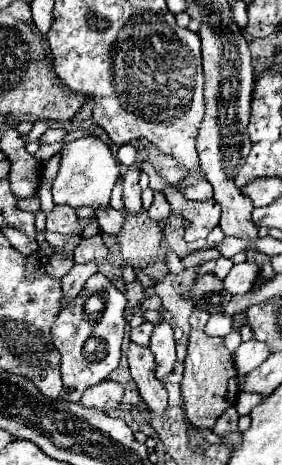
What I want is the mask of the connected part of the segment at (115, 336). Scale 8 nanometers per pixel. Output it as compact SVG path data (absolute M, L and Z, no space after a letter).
M102 273L90 277L74 301L70 301L56 321L52 323L52 341L62 355L62 379L64 379L64 399L80 401L82 393L106 379L120 361L120 345L124 337L124 309L126 297L106 279Z

